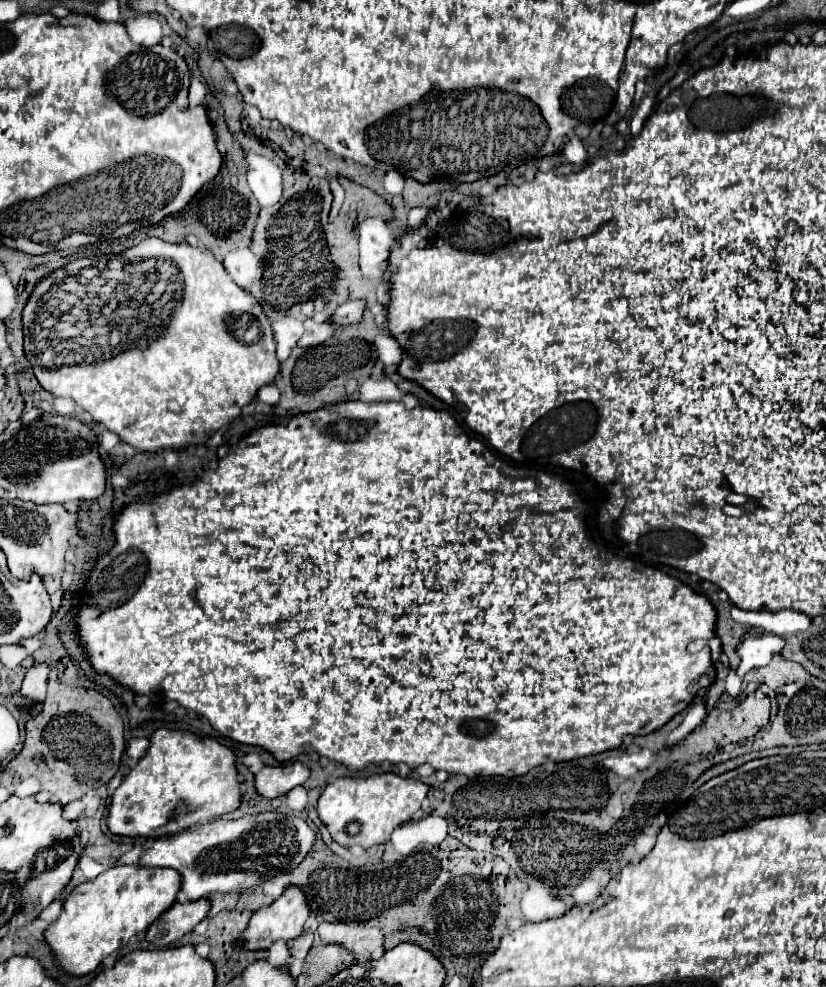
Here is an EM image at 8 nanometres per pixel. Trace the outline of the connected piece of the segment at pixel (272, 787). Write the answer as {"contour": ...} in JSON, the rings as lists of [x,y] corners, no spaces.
{"contour":[[[293,761],[287,765],[265,765],[255,775],[255,787],[259,795],[273,799],[289,793],[297,785],[303,785],[309,779],[309,773],[309,767],[301,761]]]}

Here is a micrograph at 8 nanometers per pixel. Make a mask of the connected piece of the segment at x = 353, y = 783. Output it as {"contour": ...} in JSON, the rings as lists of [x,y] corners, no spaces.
{"contour":[[[375,773],[369,777],[339,777],[331,781],[319,797],[319,817],[327,825],[331,837],[345,847],[361,845],[365,849],[385,843],[393,829],[411,821],[413,813],[421,809],[429,787],[413,777],[399,777],[397,773]]]}

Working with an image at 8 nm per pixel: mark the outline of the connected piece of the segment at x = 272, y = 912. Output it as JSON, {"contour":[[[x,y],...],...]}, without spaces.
{"contour":[[[287,887],[269,907],[253,913],[249,927],[243,933],[247,949],[267,949],[277,939],[297,939],[303,935],[303,925],[311,915],[309,901],[301,887]]]}

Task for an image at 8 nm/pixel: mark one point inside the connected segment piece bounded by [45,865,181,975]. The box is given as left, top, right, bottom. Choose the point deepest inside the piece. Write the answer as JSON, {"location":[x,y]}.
{"location":[99,915]}

